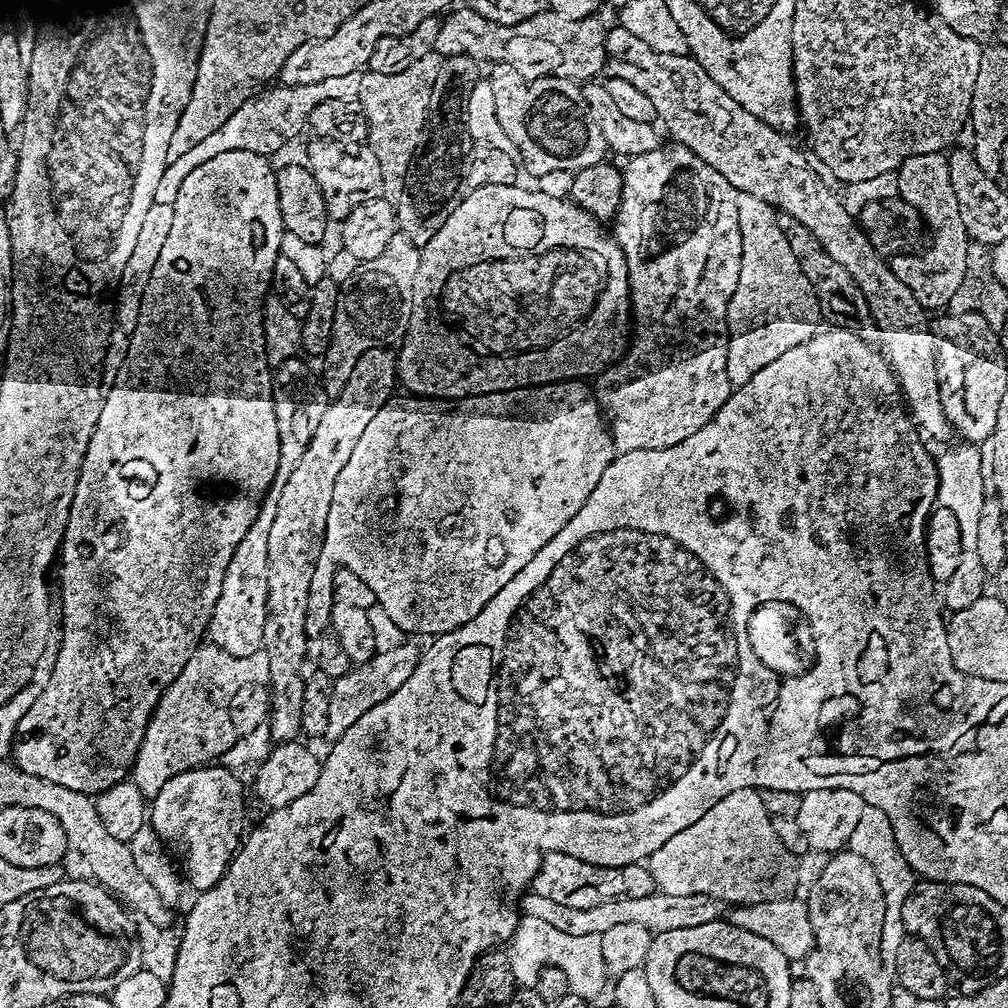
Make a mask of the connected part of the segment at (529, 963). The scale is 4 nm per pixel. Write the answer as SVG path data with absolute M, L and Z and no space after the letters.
M521 915L516 934L506 948L508 965L514 970L516 984L535 988L538 974L548 966L558 966L566 970L568 987L589 1002L595 1001L595 996L604 988L604 979L609 979L608 967L602 958L602 946L598 936L575 936L556 930L550 922L542 922L542 918Z

